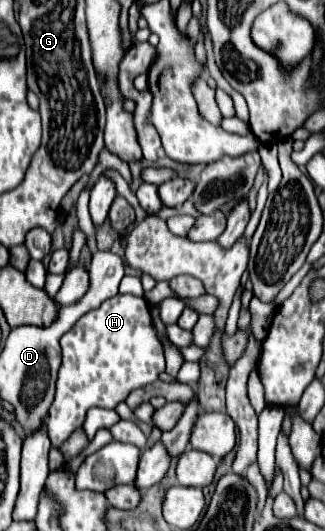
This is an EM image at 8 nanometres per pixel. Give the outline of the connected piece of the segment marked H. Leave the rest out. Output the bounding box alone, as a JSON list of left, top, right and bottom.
[48,293,164,447]

